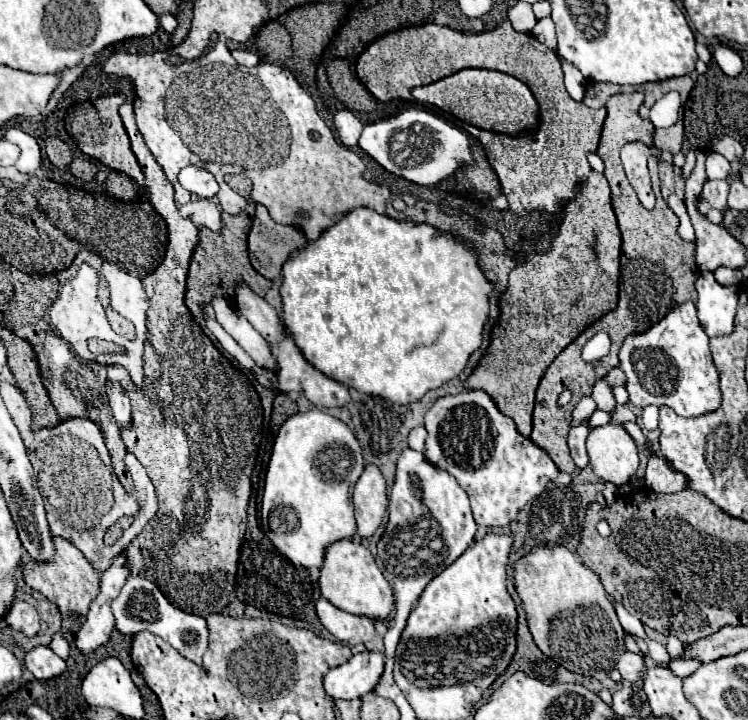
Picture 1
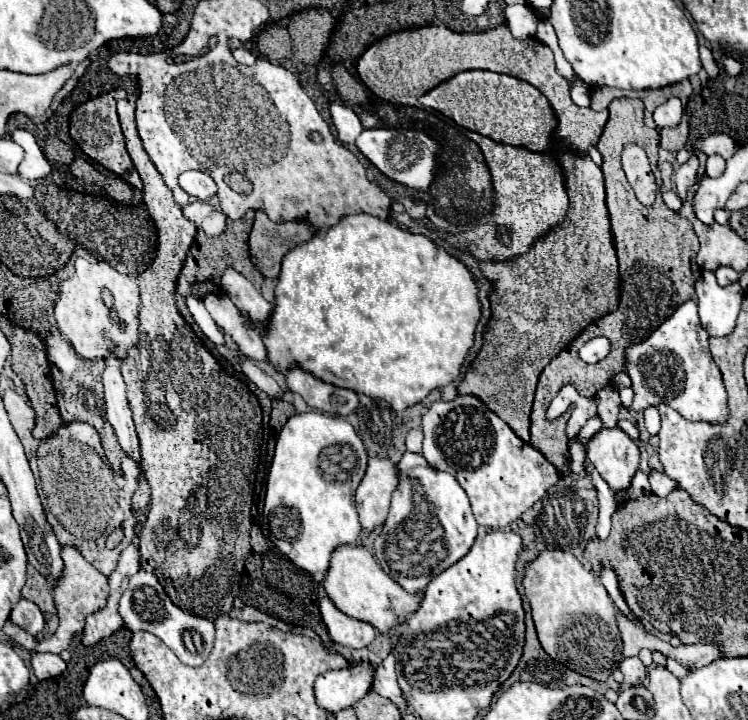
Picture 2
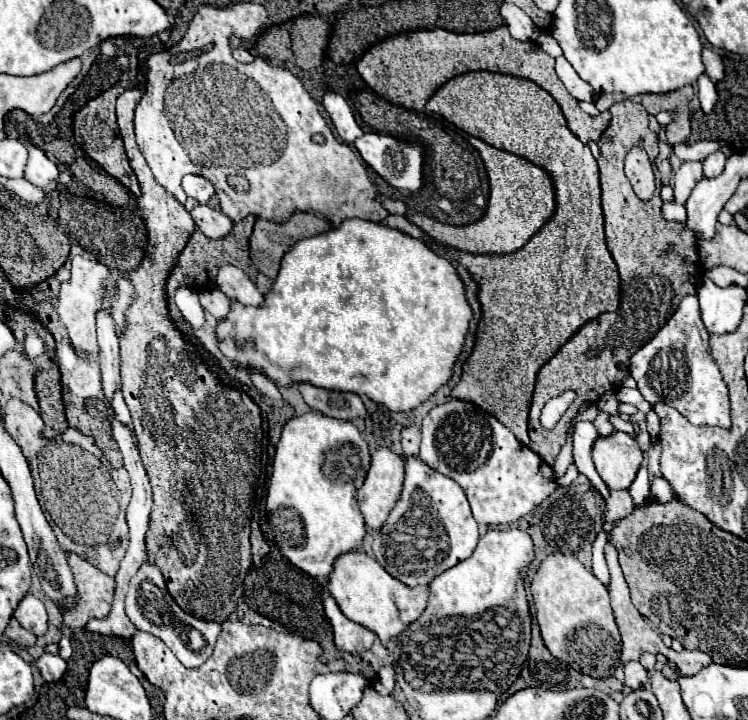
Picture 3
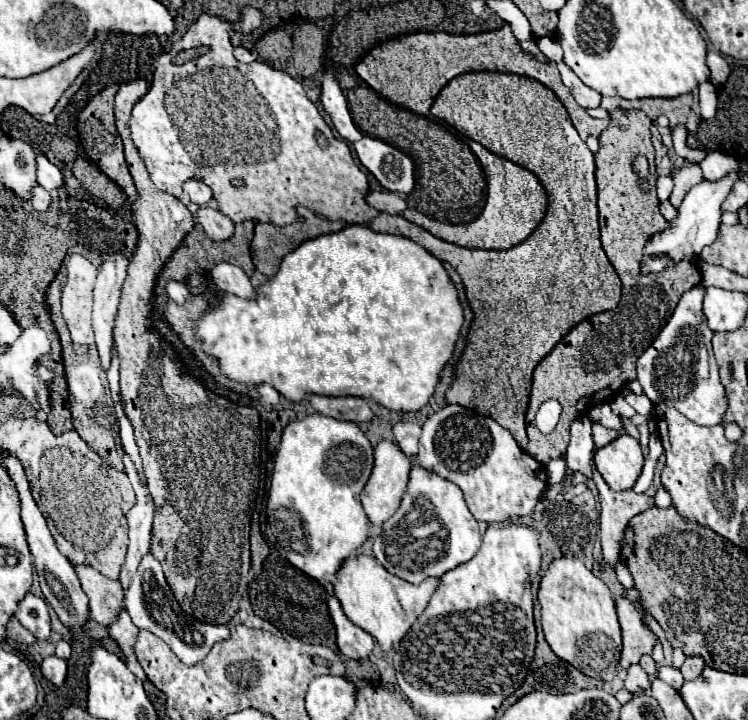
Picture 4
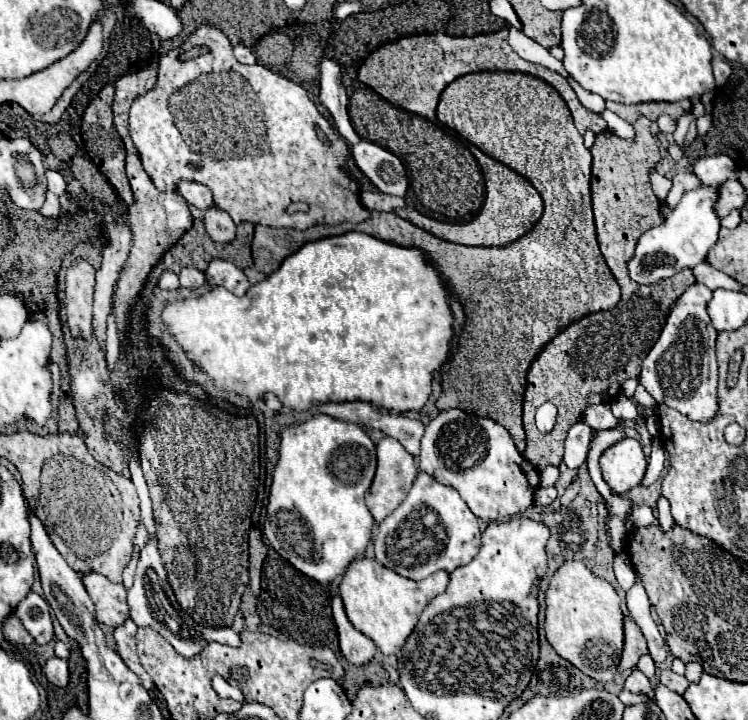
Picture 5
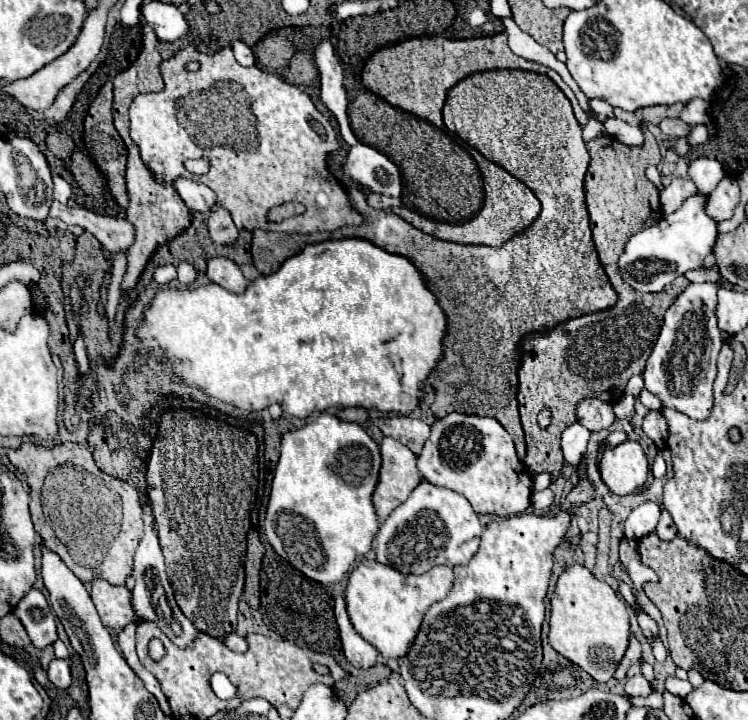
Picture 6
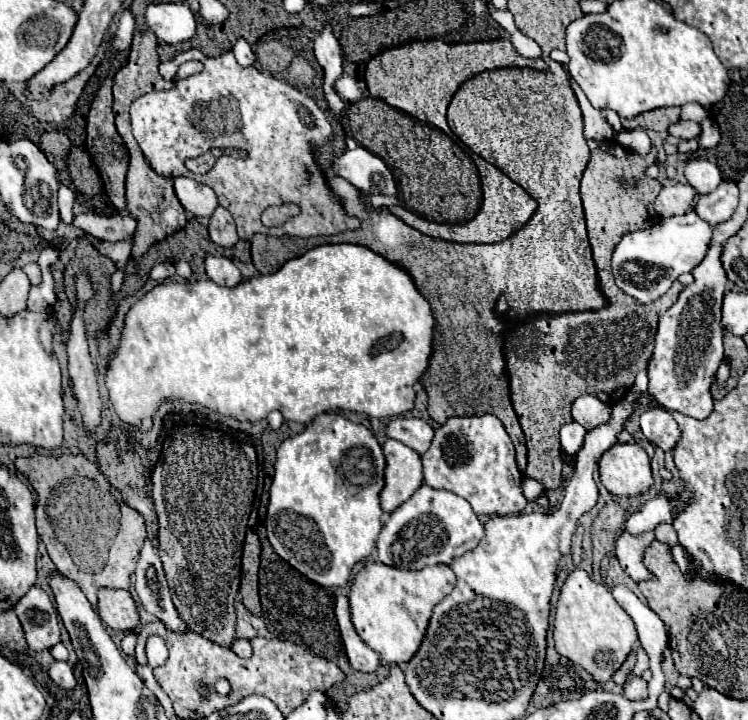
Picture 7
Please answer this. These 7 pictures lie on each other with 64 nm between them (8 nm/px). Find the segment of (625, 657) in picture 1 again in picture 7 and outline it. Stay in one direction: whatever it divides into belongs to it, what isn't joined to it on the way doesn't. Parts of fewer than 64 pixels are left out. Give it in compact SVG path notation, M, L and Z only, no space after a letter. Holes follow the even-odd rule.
M630 676L624 684L624 696L628 700L646 700L648 698L648 690L646 690L646 680L640 676Z

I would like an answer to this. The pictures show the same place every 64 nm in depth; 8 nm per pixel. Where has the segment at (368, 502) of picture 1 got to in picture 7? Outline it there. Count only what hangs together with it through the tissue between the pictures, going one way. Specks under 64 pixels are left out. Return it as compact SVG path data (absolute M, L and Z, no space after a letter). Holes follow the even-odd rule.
M388 438L382 450L386 458L386 484L382 488L380 504L384 514L390 514L422 486L422 464L420 456L398 440Z

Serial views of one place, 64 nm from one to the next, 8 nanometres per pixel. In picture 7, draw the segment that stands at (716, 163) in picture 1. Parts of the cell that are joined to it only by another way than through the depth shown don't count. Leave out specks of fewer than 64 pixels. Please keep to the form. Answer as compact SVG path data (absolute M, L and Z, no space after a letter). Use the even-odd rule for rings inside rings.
M704 158L689 159L684 174L688 184L692 184L700 196L710 194L722 182L722 174L718 166Z

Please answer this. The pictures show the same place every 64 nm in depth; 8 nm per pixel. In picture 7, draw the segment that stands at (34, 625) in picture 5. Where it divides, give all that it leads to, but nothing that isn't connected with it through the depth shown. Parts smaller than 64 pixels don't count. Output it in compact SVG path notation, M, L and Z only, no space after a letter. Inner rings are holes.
M32 586L18 600L18 604L14 606L14 612L22 622L28 646L32 650L42 652L60 642L58 612L50 602L50 596L42 588Z

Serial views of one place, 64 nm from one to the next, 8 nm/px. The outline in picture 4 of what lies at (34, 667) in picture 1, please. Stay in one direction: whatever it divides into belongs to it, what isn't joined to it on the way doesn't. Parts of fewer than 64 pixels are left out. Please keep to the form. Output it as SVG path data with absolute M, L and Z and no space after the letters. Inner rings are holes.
M46 656L46 658L42 660L40 668L42 668L44 678L46 678L48 682L56 684L56 686L60 686L60 684L64 682L64 678L66 678L66 660L62 660L62 658L58 658L58 656Z

